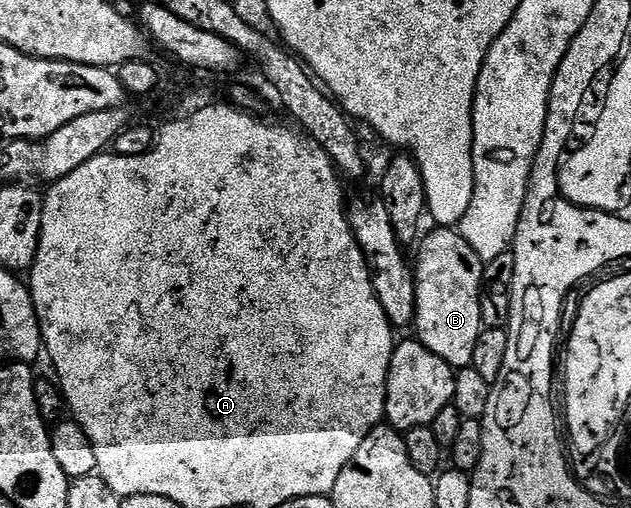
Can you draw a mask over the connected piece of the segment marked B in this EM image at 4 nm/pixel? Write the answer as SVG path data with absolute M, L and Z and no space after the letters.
M433 229L433 232L423 239L420 240L421 248L417 251L417 263L415 259L413 267L415 338L424 347L431 349L435 357L447 361L449 367L468 367L475 357L475 341L479 341L483 330L483 260L473 252L468 241L456 230Z

